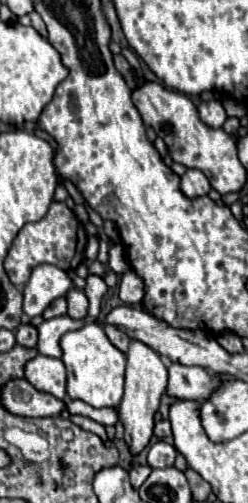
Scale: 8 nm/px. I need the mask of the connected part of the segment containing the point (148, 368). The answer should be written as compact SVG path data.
M133 341L127 351L127 375L125 375L125 395L119 403L119 419L125 427L125 443L133 457L137 457L153 437L155 427L155 413L159 409L159 401L167 387L167 367L163 365L157 351L153 351L149 345Z

